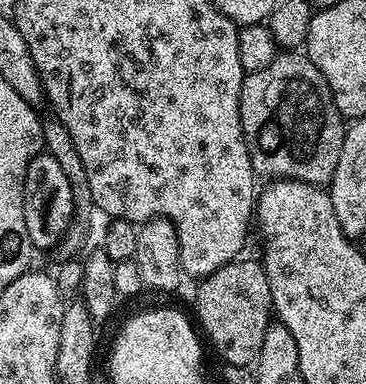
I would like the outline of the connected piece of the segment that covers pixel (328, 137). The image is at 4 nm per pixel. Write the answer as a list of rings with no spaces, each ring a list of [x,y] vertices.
[[[279,52],[272,59],[272,63],[268,63],[268,67],[264,67],[255,73],[246,73],[243,76],[242,90],[240,91],[240,123],[244,131],[246,149],[250,152],[250,158],[252,159],[252,167],[259,178],[266,177],[265,179],[303,181],[309,185],[317,185],[319,187],[329,186],[332,175],[336,171],[336,163],[340,163],[340,147],[344,147],[344,135],[346,134],[348,125],[343,118],[342,112],[336,107],[336,103],[332,99],[330,88],[324,79],[324,75],[320,75],[320,71],[310,62],[310,58],[306,56],[305,52]]]

